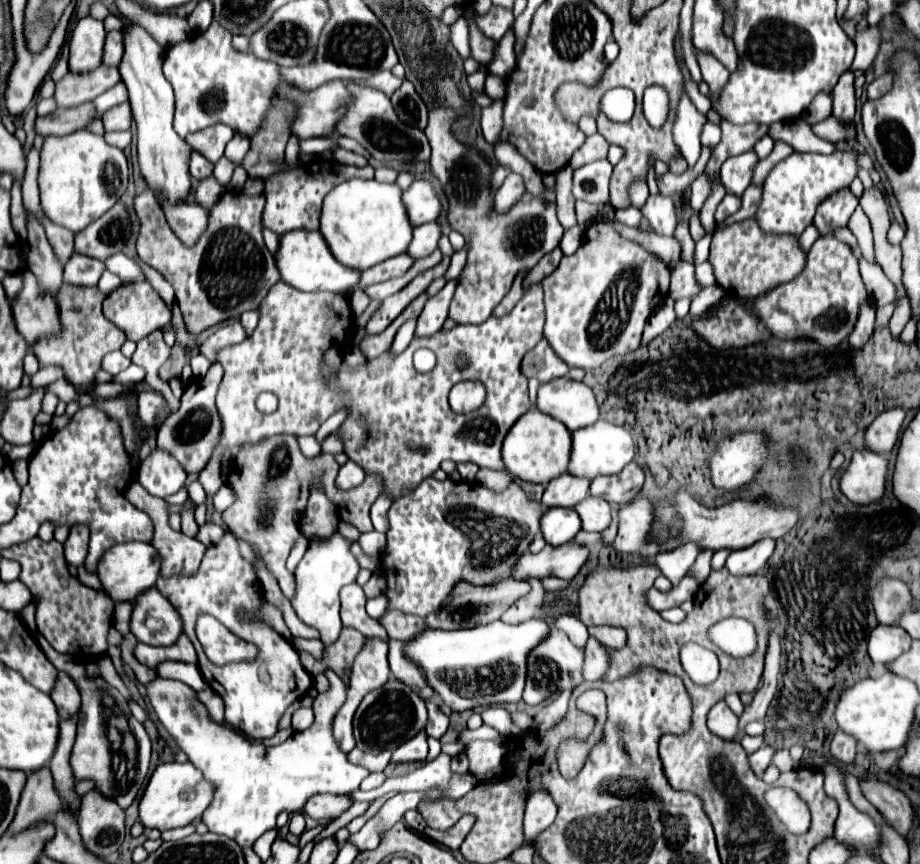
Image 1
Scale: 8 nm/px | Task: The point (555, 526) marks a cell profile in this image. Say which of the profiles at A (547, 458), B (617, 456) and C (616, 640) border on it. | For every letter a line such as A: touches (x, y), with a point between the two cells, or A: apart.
A: apart
B: apart
C: apart

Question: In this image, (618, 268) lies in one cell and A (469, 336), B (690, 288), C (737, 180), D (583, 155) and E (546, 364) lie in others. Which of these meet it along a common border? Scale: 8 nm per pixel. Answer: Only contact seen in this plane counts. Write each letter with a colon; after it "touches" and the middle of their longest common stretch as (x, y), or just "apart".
A: touches (544, 308)
B: touches (669, 282)
C: apart
D: apart
E: touches (555, 352)

